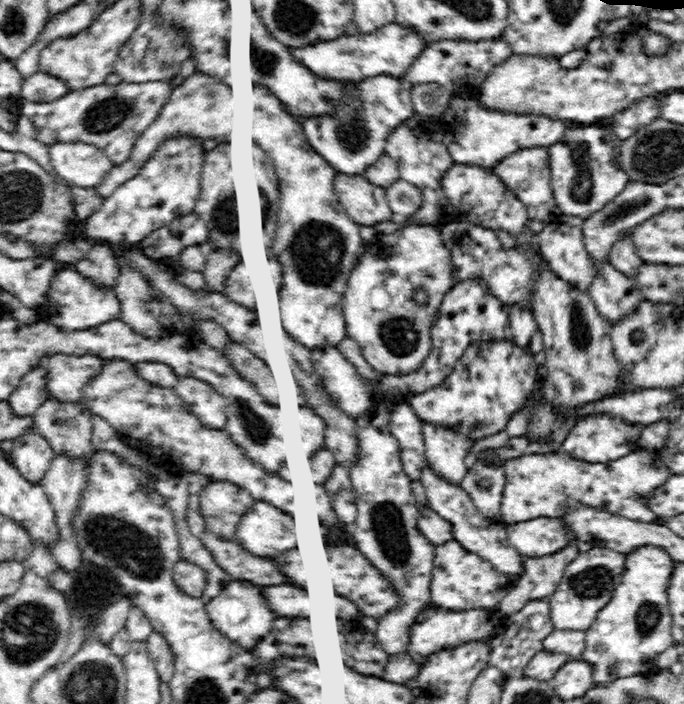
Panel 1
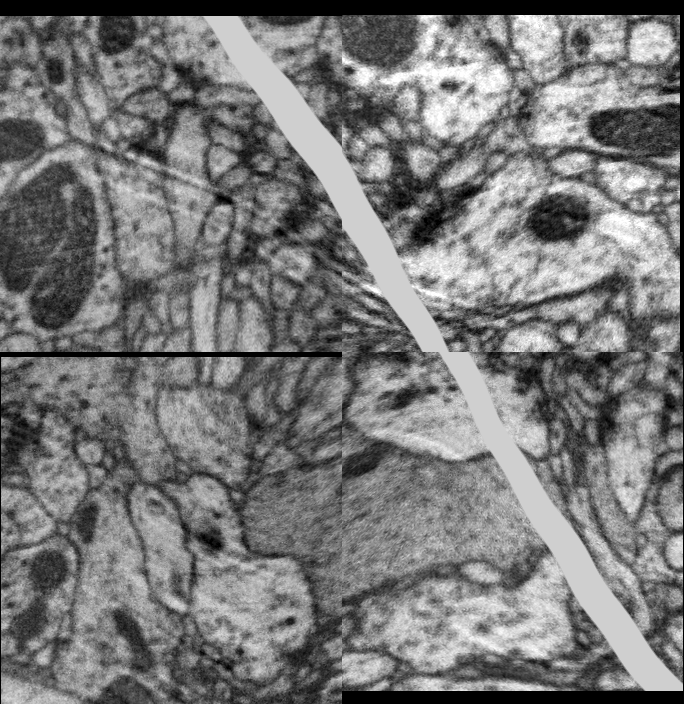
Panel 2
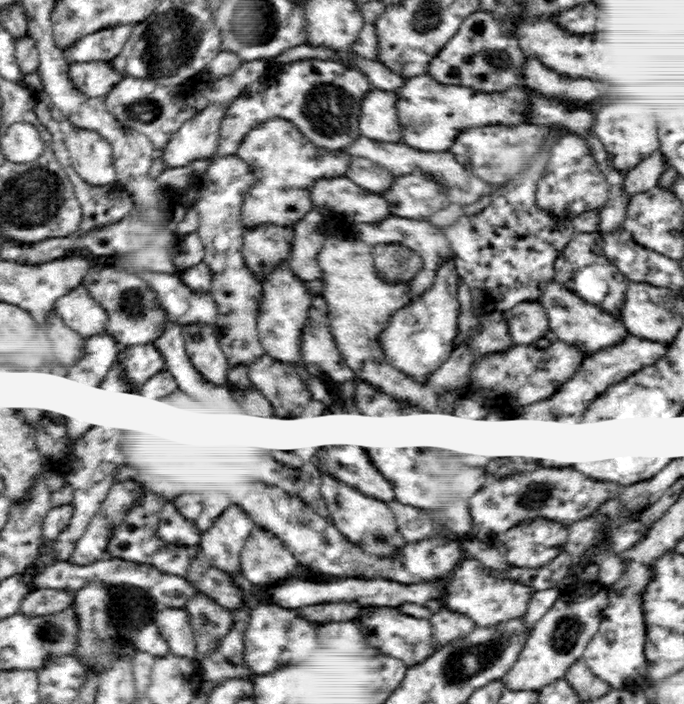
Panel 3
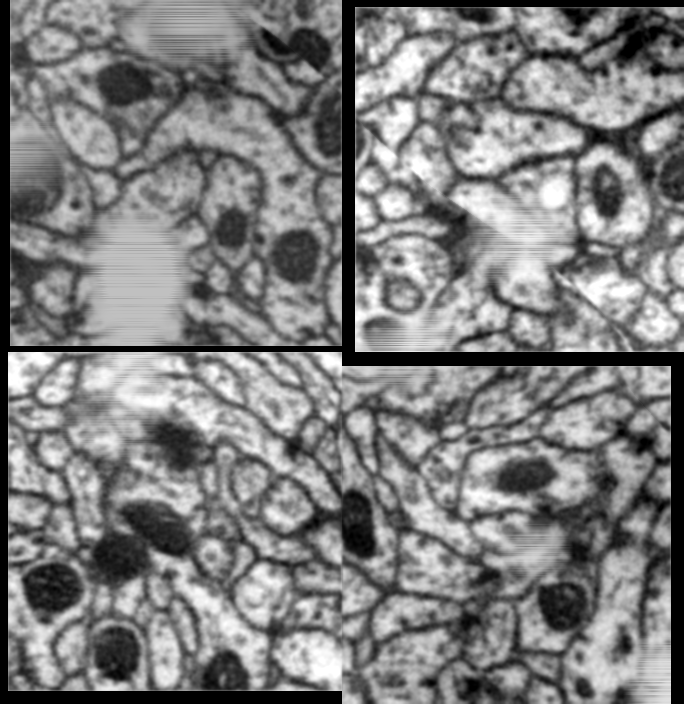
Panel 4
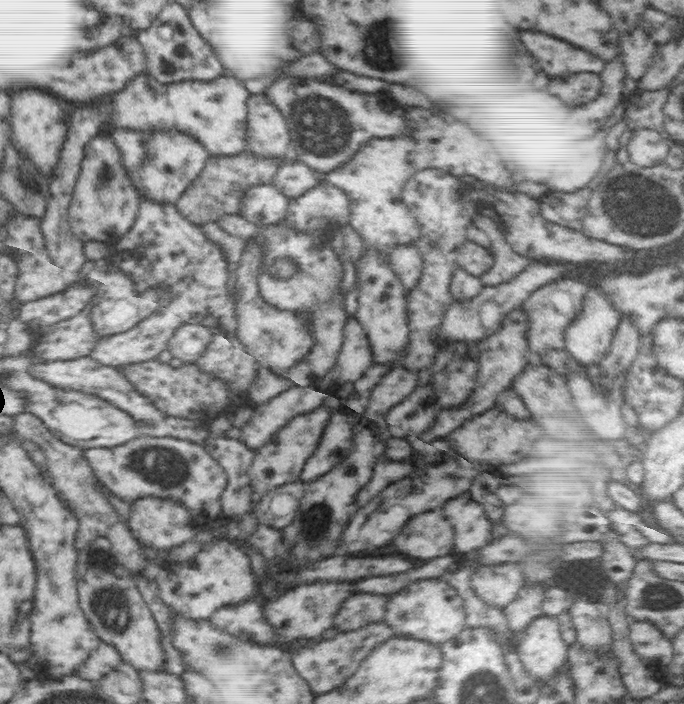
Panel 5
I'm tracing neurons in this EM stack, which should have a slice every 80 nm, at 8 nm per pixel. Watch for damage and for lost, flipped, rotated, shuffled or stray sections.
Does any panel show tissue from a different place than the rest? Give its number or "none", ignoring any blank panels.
2

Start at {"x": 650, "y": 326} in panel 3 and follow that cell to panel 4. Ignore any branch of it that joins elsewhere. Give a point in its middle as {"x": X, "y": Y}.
{"x": 654, "y": 326}

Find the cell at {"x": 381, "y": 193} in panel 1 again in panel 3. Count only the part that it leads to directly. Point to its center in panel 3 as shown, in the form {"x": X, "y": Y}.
{"x": 355, "y": 205}

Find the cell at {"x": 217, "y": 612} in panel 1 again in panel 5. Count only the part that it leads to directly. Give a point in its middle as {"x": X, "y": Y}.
{"x": 426, "y": 609}

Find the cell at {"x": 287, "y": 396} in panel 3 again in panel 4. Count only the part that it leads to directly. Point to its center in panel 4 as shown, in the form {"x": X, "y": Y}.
{"x": 278, "y": 368}

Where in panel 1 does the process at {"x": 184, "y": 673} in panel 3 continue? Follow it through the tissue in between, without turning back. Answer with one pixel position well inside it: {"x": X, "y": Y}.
{"x": 142, "y": 691}

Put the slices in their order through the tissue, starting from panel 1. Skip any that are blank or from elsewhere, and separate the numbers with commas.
1, 4, 5, 3

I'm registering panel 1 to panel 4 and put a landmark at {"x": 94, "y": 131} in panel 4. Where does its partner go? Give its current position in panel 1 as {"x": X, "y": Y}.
{"x": 85, "y": 158}

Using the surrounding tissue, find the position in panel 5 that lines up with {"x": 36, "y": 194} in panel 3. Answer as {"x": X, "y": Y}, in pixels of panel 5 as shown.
{"x": 632, "y": 200}

